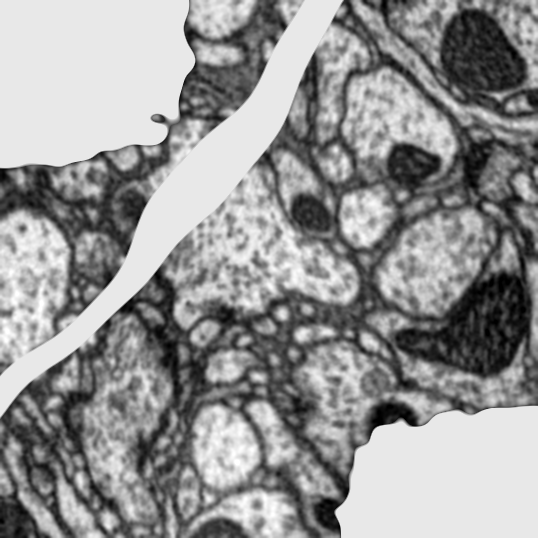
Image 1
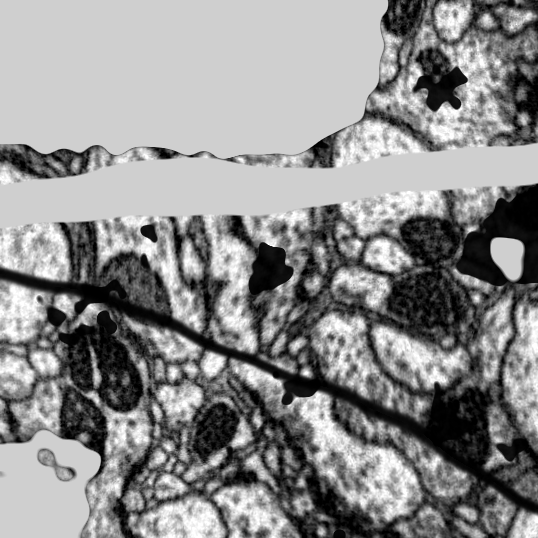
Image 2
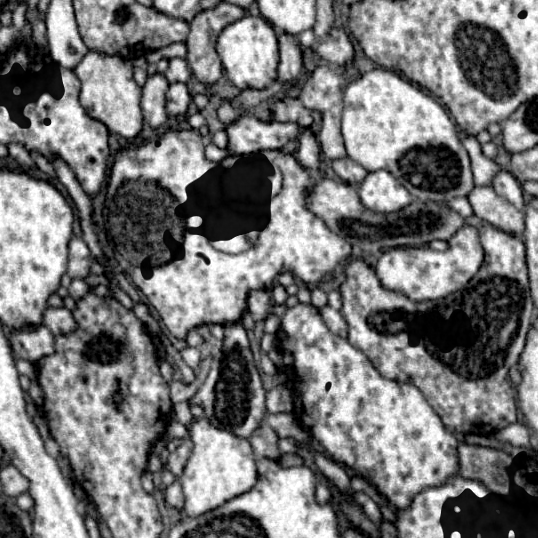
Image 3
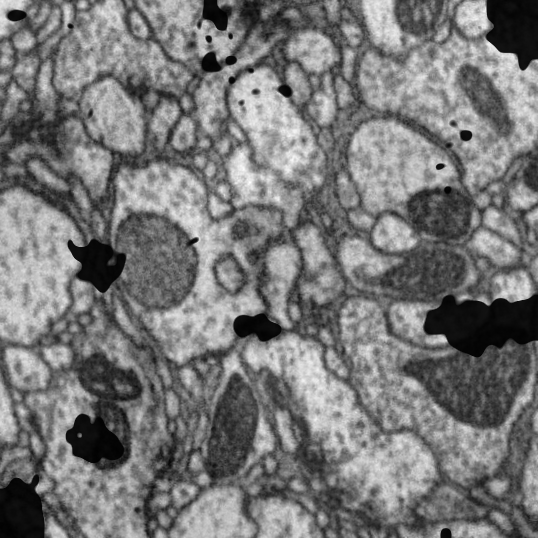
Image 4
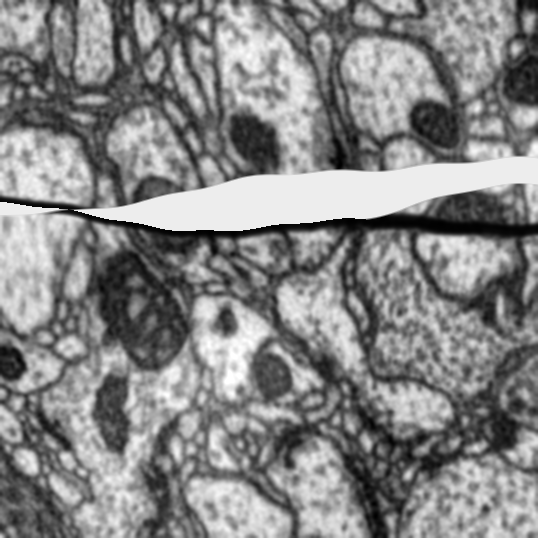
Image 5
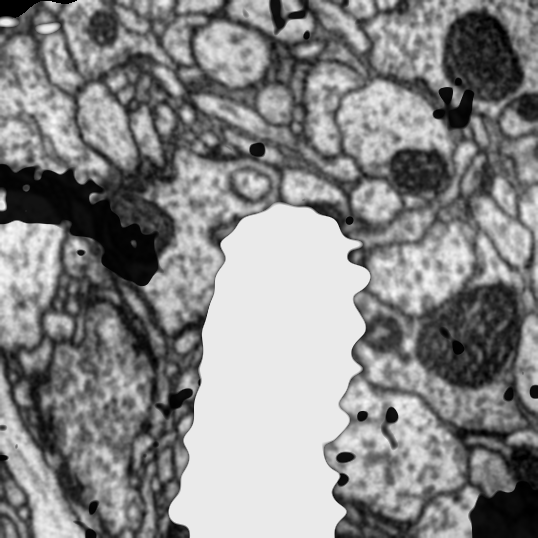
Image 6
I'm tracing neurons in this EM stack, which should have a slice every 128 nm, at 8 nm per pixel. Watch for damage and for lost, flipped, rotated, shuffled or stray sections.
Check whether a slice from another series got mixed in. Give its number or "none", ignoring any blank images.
none

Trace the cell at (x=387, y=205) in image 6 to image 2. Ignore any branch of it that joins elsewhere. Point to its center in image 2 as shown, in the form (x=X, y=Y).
(x=386, y=256)

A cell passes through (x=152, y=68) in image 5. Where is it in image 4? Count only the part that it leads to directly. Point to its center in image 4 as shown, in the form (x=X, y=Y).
(x=183, y=138)

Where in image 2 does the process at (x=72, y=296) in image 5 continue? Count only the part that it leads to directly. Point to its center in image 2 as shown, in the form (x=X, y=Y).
(x=69, y=300)

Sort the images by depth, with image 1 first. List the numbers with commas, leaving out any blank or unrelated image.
1, 6, 3, 4, 2, 5

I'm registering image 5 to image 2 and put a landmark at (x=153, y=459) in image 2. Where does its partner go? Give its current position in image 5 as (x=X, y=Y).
(x=204, y=419)

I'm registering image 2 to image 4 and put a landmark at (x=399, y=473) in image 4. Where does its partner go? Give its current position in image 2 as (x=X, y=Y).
(x=385, y=492)

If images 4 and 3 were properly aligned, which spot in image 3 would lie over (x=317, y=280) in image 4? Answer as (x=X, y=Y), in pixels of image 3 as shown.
(x=309, y=234)

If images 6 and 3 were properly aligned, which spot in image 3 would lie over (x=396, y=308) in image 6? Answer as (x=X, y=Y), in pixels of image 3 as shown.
(x=402, y=304)

